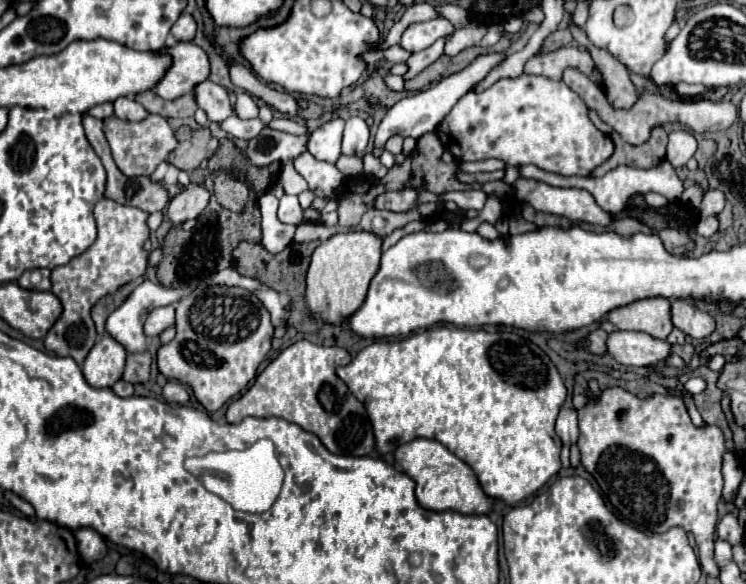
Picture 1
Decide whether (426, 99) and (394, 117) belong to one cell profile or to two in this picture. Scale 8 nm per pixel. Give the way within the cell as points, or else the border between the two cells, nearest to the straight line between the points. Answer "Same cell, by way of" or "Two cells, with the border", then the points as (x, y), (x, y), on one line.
Same cell, by way of (412, 113)

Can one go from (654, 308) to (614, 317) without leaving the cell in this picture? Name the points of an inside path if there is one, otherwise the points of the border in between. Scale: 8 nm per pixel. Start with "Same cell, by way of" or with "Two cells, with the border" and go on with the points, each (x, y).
Same cell, by way of (634, 316)

